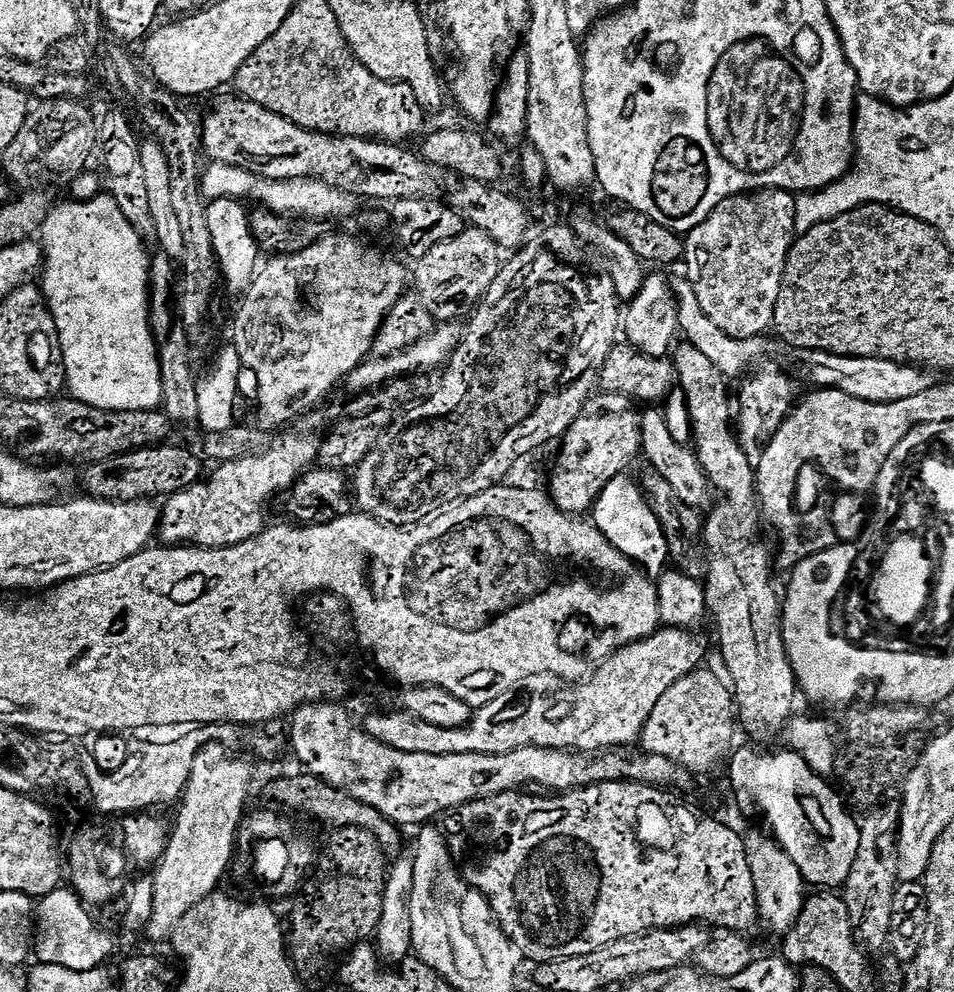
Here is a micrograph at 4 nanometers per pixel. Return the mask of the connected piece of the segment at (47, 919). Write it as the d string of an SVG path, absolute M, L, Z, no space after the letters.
M61 886L41 897L34 910L36 941L34 954L42 964L65 966L81 972L101 967L114 950L114 940L92 918L91 912L73 889Z

